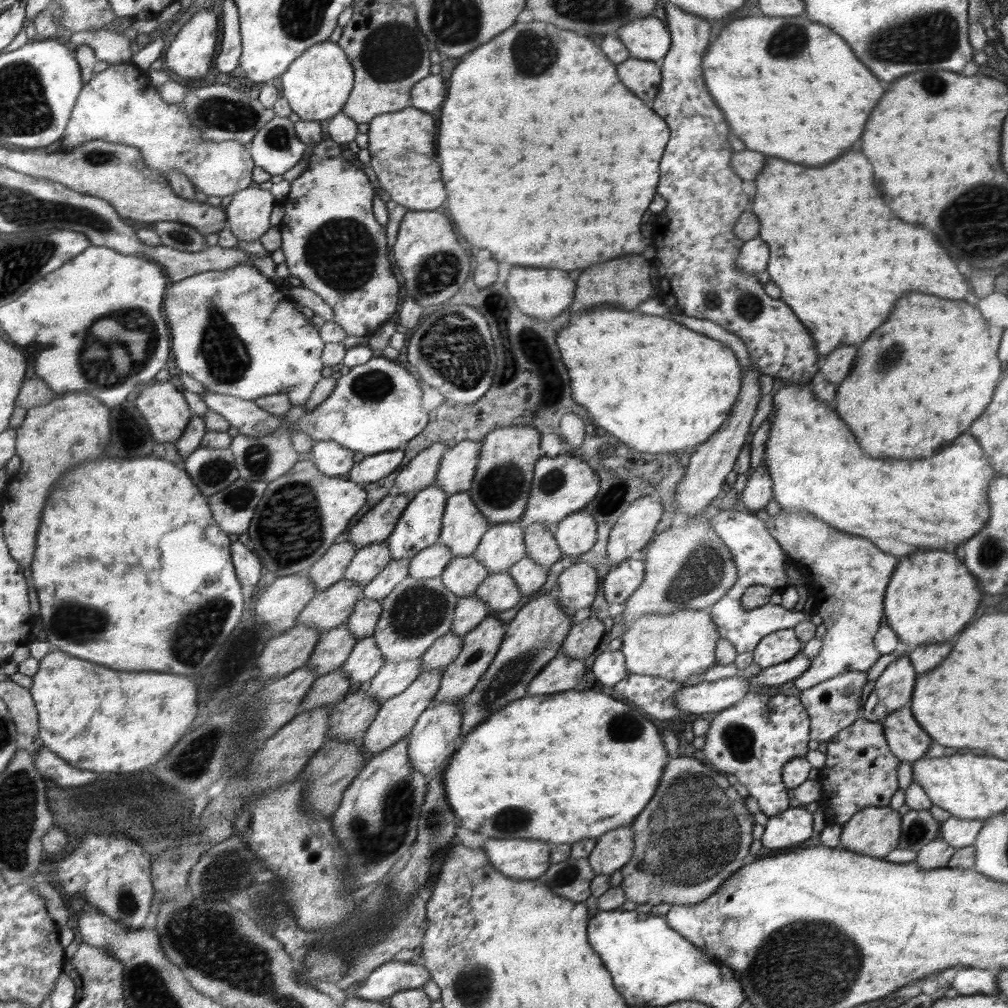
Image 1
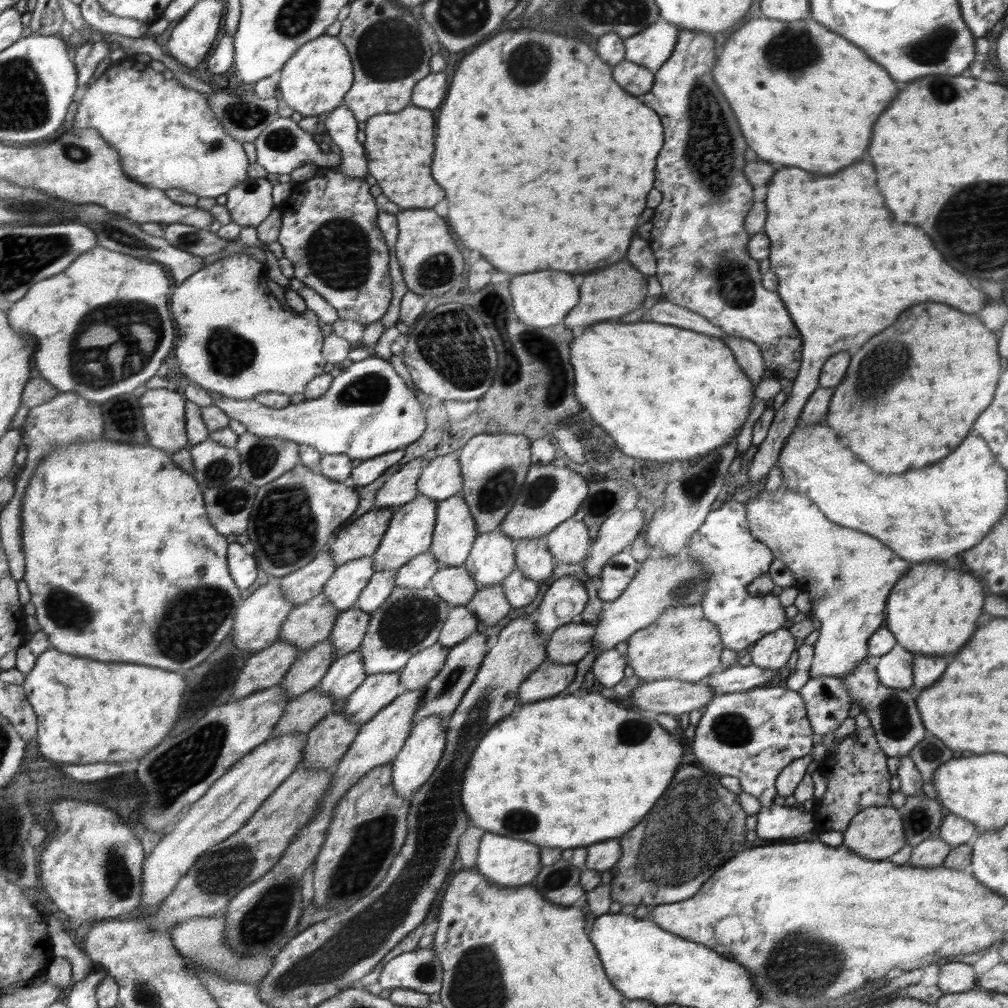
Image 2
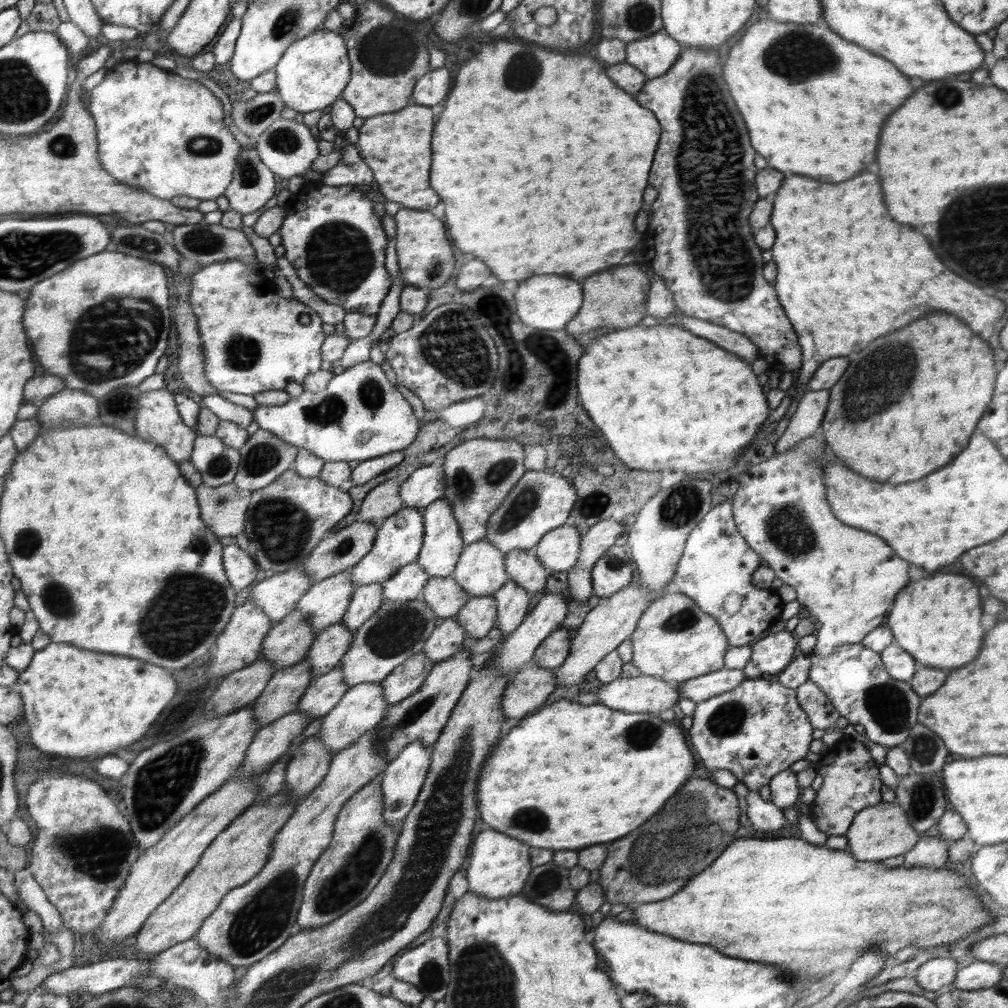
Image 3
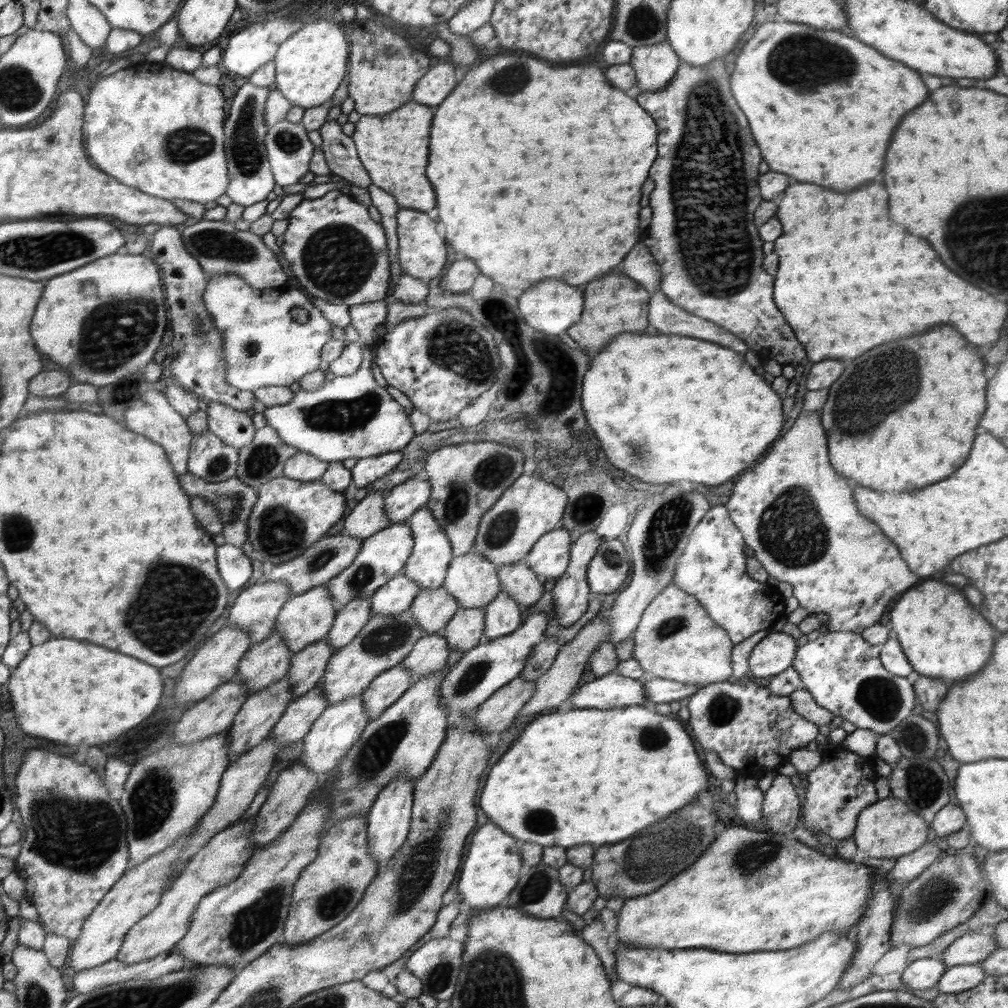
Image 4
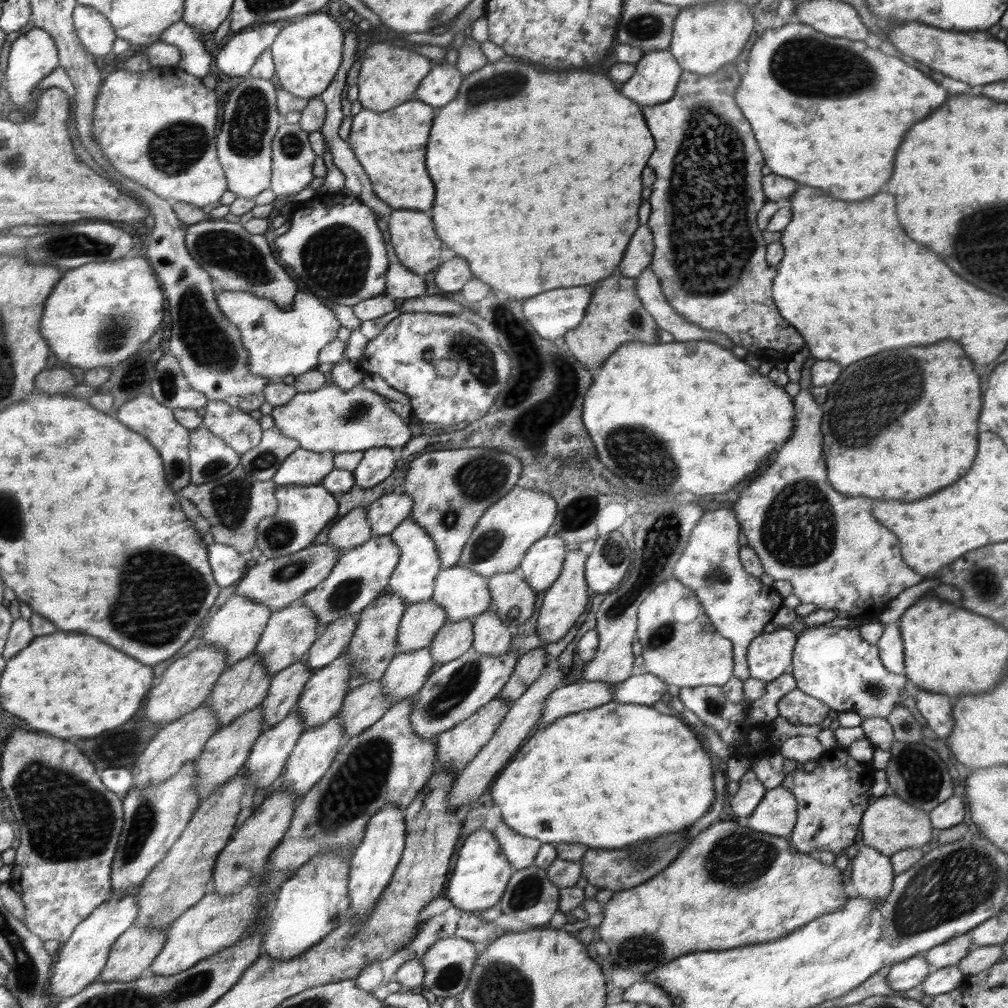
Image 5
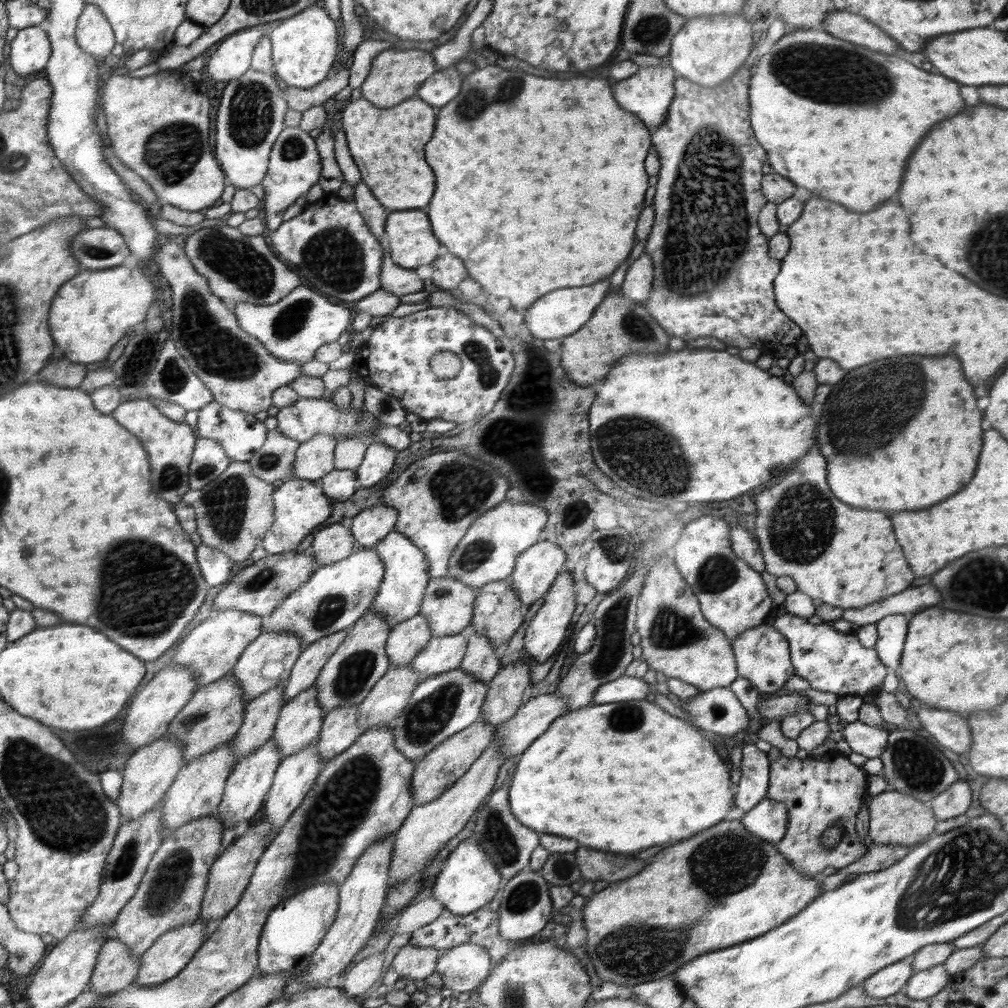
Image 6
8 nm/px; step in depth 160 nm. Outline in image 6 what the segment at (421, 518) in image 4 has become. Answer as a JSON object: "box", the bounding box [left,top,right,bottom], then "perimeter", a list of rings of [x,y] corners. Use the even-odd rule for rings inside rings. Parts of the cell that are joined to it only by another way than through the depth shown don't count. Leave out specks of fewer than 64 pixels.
{"box":[366,530,431,628],"perimeter":[[[396,530],[389,532],[376,545],[375,549],[385,564],[385,574],[377,599],[373,601],[372,607],[366,613],[382,615],[393,628],[395,624],[412,619],[421,611],[421,605],[425,599],[425,590],[431,581],[429,561],[425,557],[425,553],[410,540],[410,537]]]}

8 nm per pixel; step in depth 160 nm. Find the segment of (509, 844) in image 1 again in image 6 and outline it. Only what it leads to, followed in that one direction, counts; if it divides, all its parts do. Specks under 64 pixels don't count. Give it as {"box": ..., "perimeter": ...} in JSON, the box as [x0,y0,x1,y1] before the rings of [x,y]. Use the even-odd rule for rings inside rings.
{"box":[430,840,504,916],"perimeter":[[[470,840],[464,841],[448,856],[438,877],[433,878],[430,886],[433,890],[433,897],[453,915],[466,916],[488,905],[502,887],[504,878],[501,877],[500,870],[496,868],[488,855],[478,843],[470,842]]]}

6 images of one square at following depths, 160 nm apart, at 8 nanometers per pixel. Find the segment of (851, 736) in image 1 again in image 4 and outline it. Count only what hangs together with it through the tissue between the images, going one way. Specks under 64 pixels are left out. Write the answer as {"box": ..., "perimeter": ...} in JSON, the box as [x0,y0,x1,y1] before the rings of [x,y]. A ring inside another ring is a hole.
{"box":[802,751,879,841],"perimeter":[[[848,751],[848,756],[821,762],[820,766],[808,773],[808,789],[805,790],[806,797],[802,802],[802,827],[812,834],[814,828],[817,828],[838,841],[850,838],[855,832],[858,816],[879,801],[874,787],[878,777],[870,766],[866,766],[866,758],[862,758],[860,753]]]}

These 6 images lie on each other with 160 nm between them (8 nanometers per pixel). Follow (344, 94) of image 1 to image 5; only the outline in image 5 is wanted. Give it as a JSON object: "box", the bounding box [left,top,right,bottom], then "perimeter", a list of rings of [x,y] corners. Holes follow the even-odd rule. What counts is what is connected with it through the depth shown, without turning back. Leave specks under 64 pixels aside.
{"box":[271,11,344,99],"perimeter":[[[315,11],[301,18],[284,22],[271,50],[275,64],[275,81],[280,88],[298,98],[311,99],[321,95],[333,82],[341,68],[344,34],[336,19]]]}

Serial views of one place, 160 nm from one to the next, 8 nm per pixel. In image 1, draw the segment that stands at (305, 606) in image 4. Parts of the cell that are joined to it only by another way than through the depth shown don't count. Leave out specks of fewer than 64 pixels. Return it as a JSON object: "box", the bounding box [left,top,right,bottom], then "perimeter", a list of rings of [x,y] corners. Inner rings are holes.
{"box":[343,541,391,588],"perimeter":[[[386,541],[358,548],[343,579],[358,583],[364,588],[390,561],[391,552]]]}

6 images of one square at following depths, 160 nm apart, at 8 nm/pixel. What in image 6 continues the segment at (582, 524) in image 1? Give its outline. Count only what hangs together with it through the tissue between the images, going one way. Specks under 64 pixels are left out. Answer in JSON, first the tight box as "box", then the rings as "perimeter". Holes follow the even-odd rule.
{"box":[508,541,565,606],"perimeter":[[[550,541],[533,544],[517,559],[508,580],[522,604],[532,606],[548,594],[564,570],[565,559],[565,549]]]}

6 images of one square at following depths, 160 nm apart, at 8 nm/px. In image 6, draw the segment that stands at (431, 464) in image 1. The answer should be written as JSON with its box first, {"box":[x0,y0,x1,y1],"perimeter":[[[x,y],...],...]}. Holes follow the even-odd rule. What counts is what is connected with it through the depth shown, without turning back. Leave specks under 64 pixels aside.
{"box":[308,522,356,568],"perimeter":[[[350,522],[336,523],[317,532],[308,550],[316,559],[317,568],[342,560],[356,549]]]}

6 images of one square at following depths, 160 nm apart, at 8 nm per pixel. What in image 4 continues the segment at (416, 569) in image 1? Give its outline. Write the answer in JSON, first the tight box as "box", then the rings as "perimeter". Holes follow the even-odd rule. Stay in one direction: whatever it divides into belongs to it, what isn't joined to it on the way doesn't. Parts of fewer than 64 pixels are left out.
{"box":[370,574,419,617],"perimeter":[[[398,574],[371,596],[370,606],[373,616],[393,617],[402,614],[413,605],[419,591],[418,584],[411,578]]]}

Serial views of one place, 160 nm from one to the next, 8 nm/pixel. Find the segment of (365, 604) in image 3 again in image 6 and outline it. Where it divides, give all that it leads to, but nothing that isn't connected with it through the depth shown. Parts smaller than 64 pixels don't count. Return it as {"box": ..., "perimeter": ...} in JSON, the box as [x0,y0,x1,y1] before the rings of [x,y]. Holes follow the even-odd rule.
{"box":[285,630,348,703],"perimeter":[[[348,630],[338,631],[334,635],[325,636],[318,639],[316,643],[304,647],[300,658],[294,663],[288,682],[285,683],[285,703],[315,684],[322,667],[342,644],[348,633]]]}

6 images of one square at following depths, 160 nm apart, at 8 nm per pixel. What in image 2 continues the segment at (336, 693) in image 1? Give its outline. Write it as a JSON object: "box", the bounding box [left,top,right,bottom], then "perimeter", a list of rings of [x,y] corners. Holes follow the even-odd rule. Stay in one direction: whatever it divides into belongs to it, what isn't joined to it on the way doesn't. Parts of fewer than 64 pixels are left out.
{"box":[269,686,333,738],"perimeter":[[[318,686],[290,699],[280,722],[269,738],[301,732],[307,734],[318,721],[332,712],[333,704],[333,698],[325,696]]]}

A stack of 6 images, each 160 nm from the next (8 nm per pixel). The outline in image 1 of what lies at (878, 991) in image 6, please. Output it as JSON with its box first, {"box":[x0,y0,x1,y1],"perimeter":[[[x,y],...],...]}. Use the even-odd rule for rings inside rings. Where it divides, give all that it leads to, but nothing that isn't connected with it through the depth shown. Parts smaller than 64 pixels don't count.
{"box":[950,967,999,995],"perimeter":[[[960,967],[950,985],[950,994],[960,995],[990,995],[999,994],[997,976],[989,969]]]}

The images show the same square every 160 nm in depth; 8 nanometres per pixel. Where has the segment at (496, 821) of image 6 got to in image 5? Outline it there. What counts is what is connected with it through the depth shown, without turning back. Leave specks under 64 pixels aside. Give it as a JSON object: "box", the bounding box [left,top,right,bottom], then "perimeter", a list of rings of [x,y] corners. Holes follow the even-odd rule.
{"box":[493,818,543,871],"perimeter":[[[502,818],[494,826],[493,834],[497,841],[501,843],[502,852],[508,858],[509,864],[517,871],[531,867],[543,845],[540,840],[516,833],[502,821]]]}

